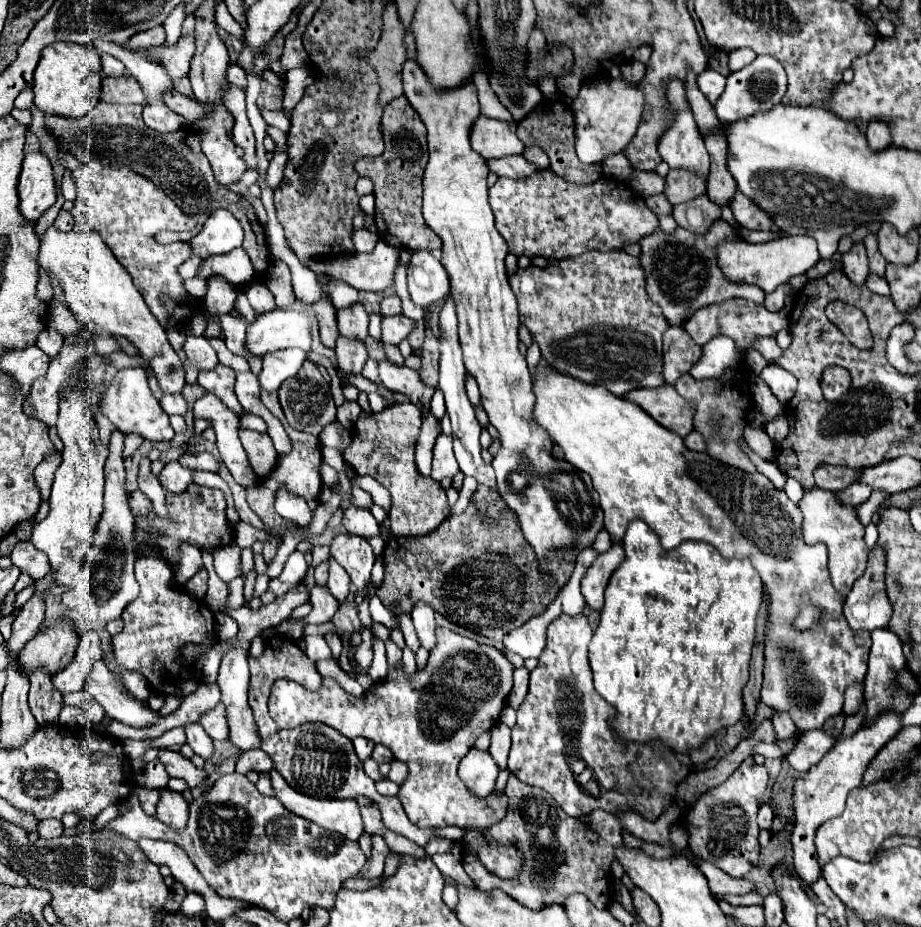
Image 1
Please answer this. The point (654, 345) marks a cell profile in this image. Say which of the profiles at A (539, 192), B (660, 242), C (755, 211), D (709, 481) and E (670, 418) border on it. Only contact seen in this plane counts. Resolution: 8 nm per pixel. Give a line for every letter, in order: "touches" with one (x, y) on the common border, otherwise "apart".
A: touches (584, 252)
B: touches (648, 297)
C: apart
D: touches (580, 379)
E: touches (644, 387)

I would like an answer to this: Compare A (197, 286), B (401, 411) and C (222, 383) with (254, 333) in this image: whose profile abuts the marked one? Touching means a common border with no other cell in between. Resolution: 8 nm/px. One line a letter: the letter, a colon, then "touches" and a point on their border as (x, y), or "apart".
A: apart
B: apart
C: apart

